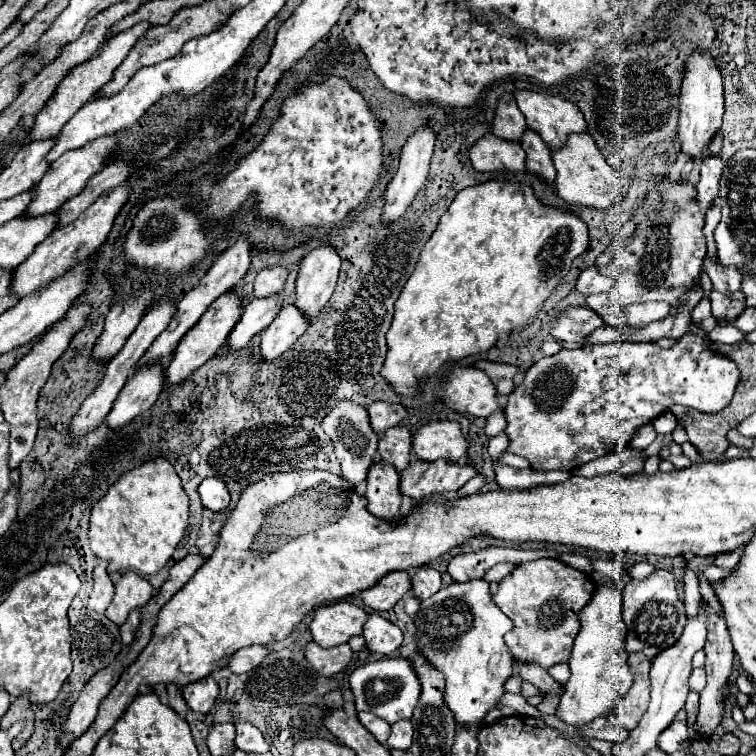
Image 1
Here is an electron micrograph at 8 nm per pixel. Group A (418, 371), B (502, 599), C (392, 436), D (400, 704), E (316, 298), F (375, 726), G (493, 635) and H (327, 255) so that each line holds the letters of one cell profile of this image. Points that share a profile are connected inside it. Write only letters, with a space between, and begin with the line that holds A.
A
B
C
D
E H
F
G

